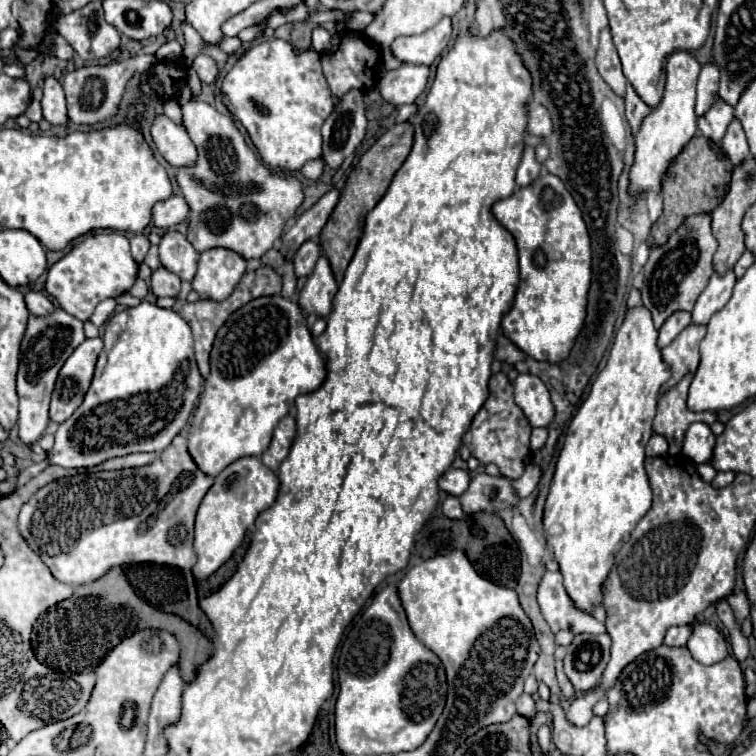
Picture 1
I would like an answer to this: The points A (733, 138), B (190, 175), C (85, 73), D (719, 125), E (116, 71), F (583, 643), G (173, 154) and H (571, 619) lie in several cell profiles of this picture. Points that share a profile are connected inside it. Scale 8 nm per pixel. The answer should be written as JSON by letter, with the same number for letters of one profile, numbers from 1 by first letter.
{"A":1,"B":2,"C":3,"D":4,"E":3,"F":5,"G":6,"H":7}

